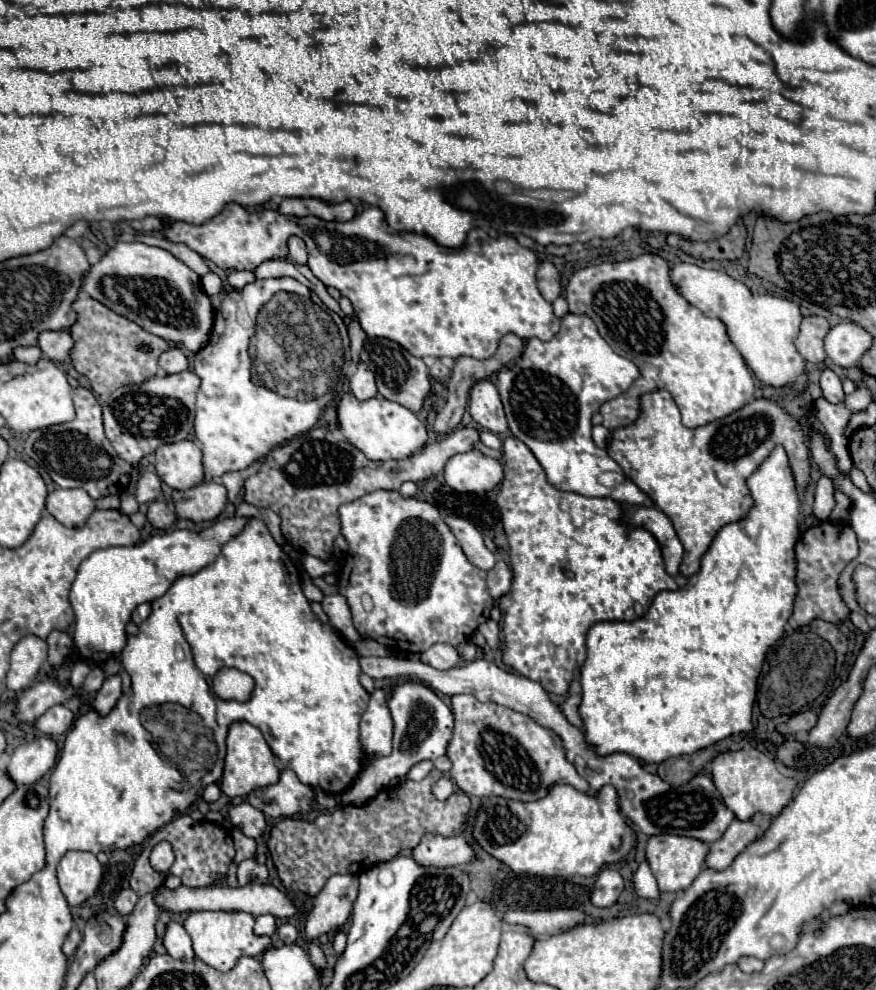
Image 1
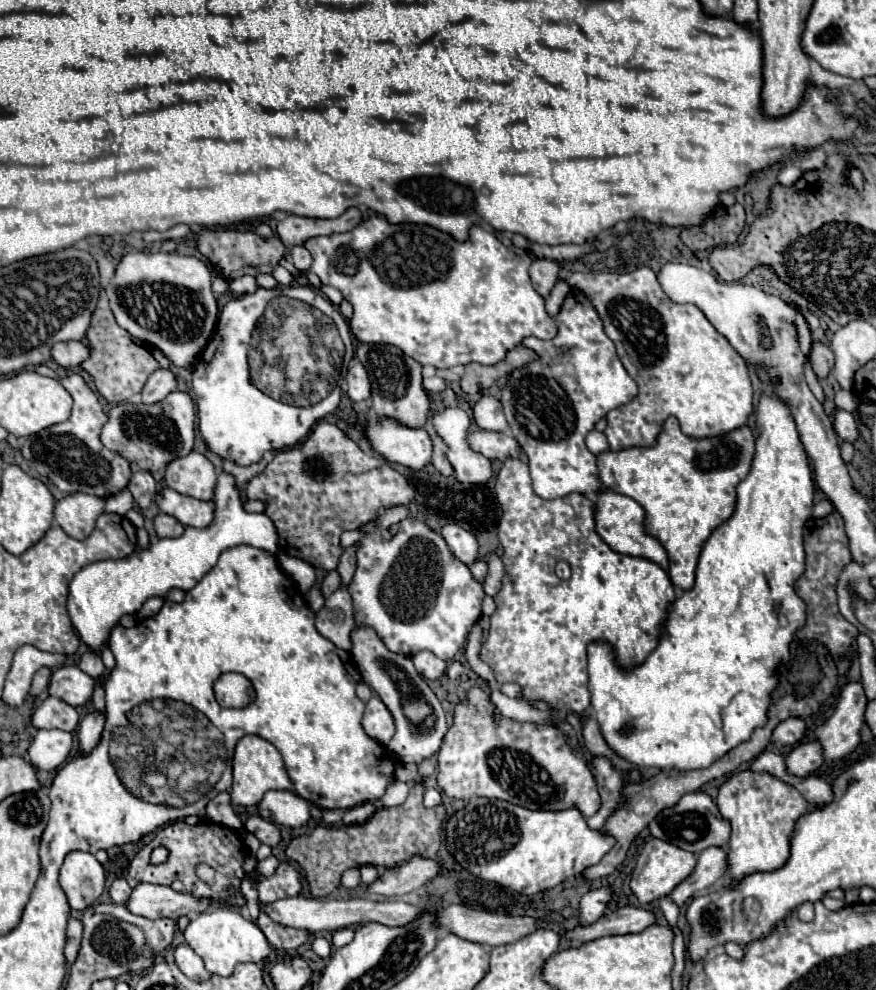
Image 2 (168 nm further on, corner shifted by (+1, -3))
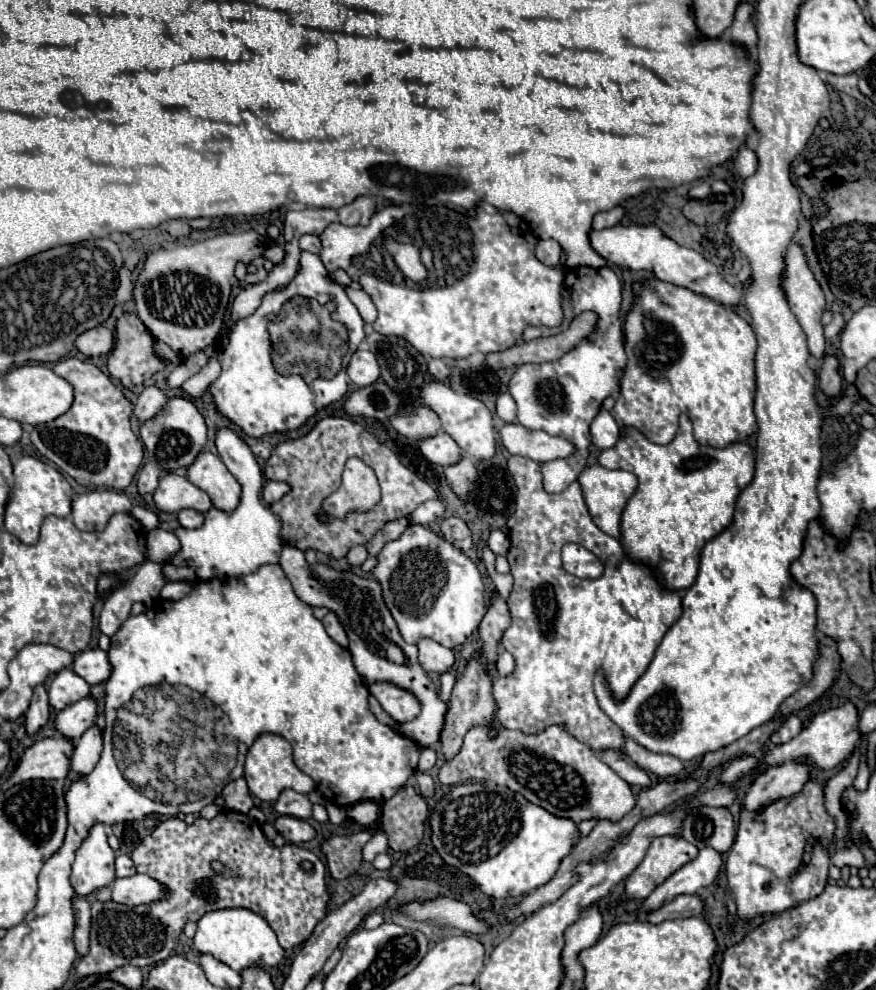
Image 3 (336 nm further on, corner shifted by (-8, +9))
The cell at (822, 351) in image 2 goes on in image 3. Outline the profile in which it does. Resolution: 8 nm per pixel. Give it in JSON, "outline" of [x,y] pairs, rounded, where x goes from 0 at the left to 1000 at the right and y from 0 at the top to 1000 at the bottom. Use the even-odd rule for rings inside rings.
{"outline":[[[944,360],[935,378],[935,390],[944,402],[953,402],[962,396],[962,382],[958,378],[955,360]]]}

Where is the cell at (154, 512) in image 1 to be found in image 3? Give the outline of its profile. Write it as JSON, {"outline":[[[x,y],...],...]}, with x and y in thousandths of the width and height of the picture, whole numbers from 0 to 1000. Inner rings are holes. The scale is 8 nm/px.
{"outline":[[[207,515],[202,519],[202,523],[204,523],[204,529],[209,533],[227,533],[232,529],[232,525],[234,525],[234,521],[229,517],[225,517],[225,515]]]}

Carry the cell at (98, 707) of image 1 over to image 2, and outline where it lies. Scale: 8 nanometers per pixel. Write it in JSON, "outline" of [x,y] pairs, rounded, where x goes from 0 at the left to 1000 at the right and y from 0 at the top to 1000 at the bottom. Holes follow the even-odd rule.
{"outline":[[[114,717],[100,719],[91,733],[89,733],[89,745],[91,745],[91,760],[100,762],[114,747],[114,741],[119,737],[119,729],[121,729],[121,721]]]}

